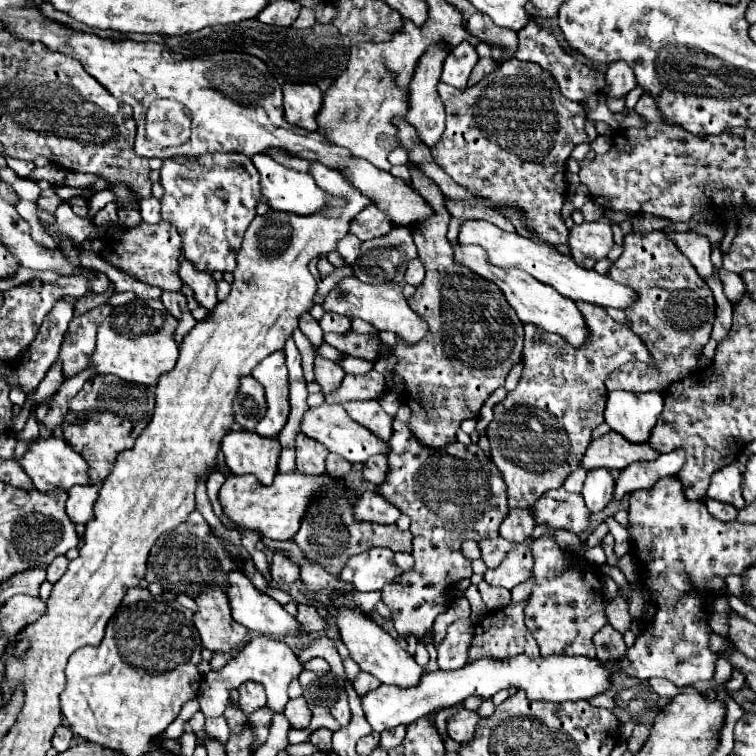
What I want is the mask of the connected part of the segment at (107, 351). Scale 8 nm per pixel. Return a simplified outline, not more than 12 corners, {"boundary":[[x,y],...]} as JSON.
{"boundary":[[161,299],[119,305],[91,367],[155,387],[177,361]]}

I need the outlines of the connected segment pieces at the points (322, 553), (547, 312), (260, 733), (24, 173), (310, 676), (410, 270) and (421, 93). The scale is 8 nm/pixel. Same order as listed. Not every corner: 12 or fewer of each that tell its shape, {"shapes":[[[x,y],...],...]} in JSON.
{"shapes":[[[343,487],[315,499],[293,541],[333,575],[375,545],[411,551],[397,525],[357,521]],[[477,245],[455,261],[497,281],[523,323],[577,349],[589,339],[575,301],[533,275],[493,269]],[[261,707],[249,717],[255,737],[253,749],[265,743],[273,709]],[[5,157],[7,165],[21,177],[35,171],[35,163]],[[303,671],[301,685],[313,719],[309,729],[339,731],[351,709],[345,679],[333,671]],[[419,259],[409,261],[405,283],[417,287],[425,277]],[[443,47],[419,61],[407,123],[421,143],[435,147],[445,129],[437,95]]]}

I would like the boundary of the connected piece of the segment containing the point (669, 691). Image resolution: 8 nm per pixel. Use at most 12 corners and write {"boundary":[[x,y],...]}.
{"boundary":[[649,679],[659,697],[675,697],[679,687],[669,679]]}

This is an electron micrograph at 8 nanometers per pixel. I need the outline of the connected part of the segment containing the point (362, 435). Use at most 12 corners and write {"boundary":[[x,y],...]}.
{"boundary":[[323,403],[301,431],[351,463],[389,455],[387,441]]}

